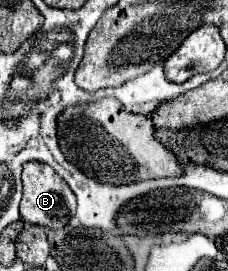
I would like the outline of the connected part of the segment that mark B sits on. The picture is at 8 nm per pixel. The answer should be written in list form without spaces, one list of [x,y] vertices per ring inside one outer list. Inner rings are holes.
[[[29,161],[23,167],[23,199],[21,199],[21,219],[25,223],[61,229],[75,215],[75,195],[69,185],[55,173],[55,169],[41,161]]]

